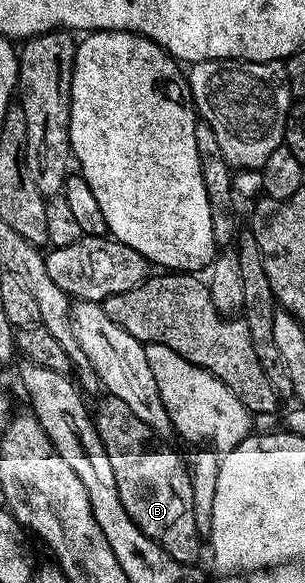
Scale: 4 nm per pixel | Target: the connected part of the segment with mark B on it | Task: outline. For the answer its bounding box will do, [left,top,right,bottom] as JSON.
[94,395,202,565]

